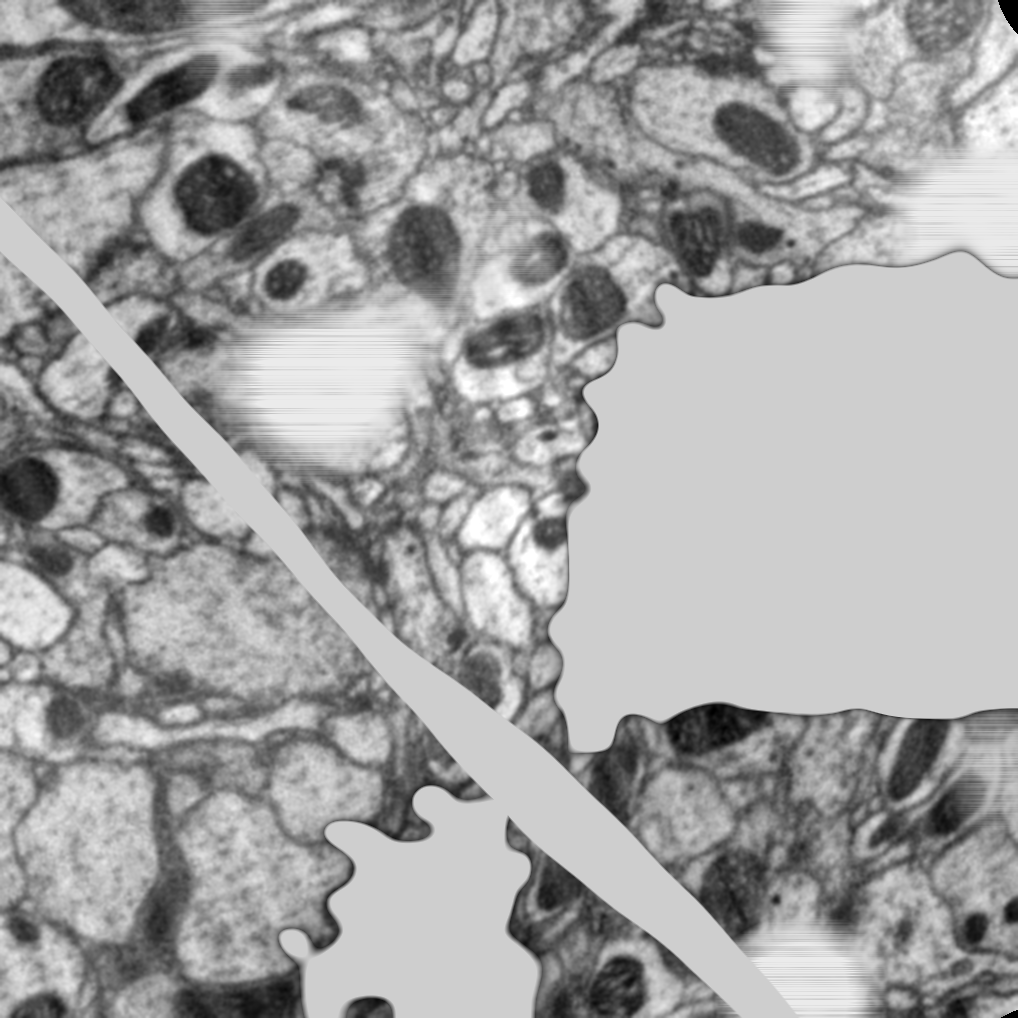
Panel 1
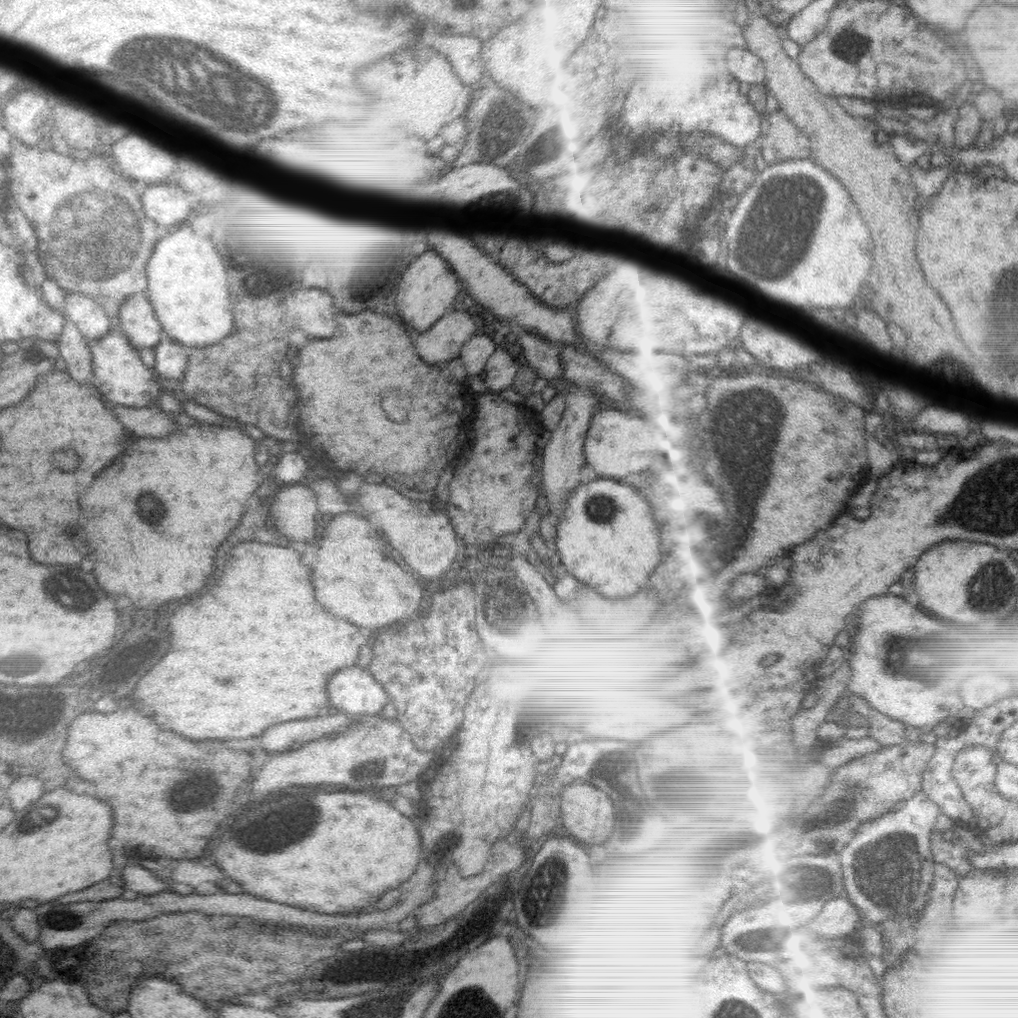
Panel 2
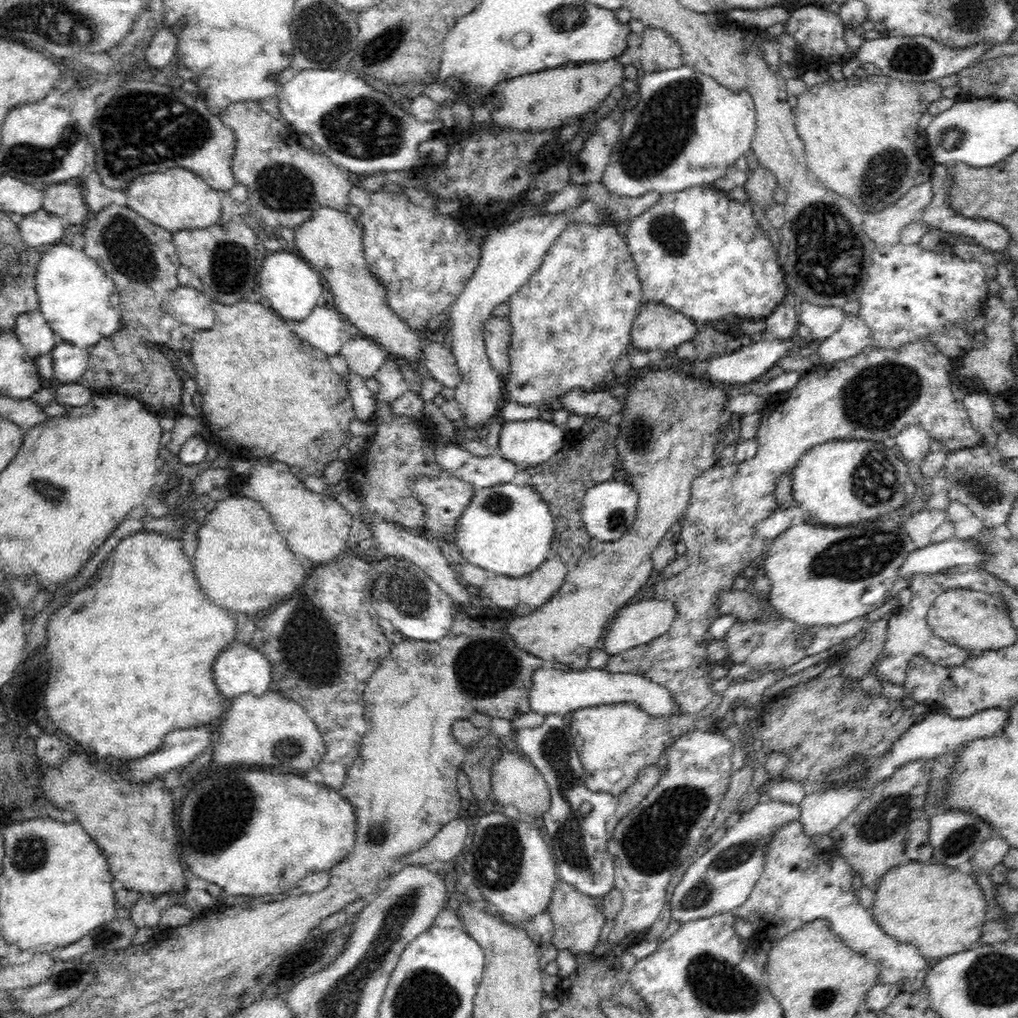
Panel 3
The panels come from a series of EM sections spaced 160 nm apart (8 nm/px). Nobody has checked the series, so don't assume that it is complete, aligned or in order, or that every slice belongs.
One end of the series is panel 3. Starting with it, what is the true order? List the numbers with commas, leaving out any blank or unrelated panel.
3, 2, 1

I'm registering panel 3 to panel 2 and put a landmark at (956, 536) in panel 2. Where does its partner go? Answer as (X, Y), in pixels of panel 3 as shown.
(829, 449)

